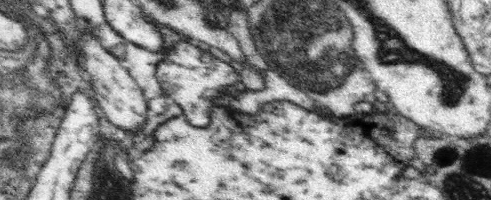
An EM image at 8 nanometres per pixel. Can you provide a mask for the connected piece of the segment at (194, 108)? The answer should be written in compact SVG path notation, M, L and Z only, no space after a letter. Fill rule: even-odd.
M192 40L176 43L157 66L155 75L162 94L178 104L191 126L197 126L198 129L211 124L211 114L217 109L213 100L226 92L233 94L238 89L235 84L240 80L239 73L229 63L215 58L209 51L199 49Z

